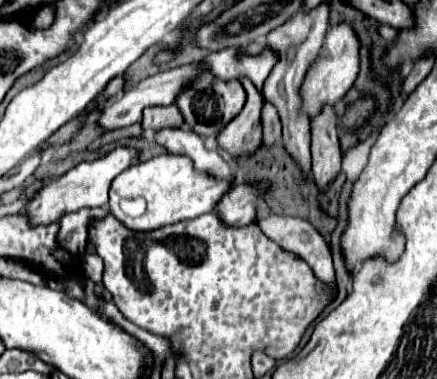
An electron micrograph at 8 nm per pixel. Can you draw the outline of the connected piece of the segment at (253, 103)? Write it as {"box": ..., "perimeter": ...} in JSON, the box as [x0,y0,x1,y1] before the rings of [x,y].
{"box":[217,77,263,155],"perimeter":[[[239,77],[243,89],[247,91],[247,103],[241,113],[219,133],[217,141],[231,155],[249,155],[261,145],[261,107],[263,95],[247,77]]]}

